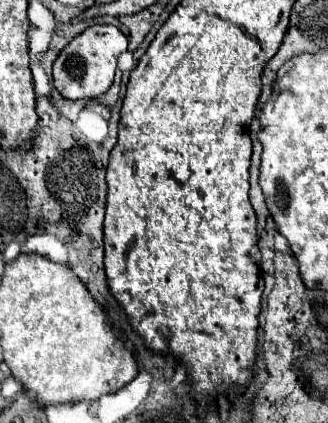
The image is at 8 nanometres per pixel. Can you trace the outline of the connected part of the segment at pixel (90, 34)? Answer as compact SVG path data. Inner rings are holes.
M93 24L83 30L77 38L73 38L59 54L53 64L53 80L55 88L69 100L77 98L97 98L107 92L115 78L117 58L127 50L127 36L113 24Z

